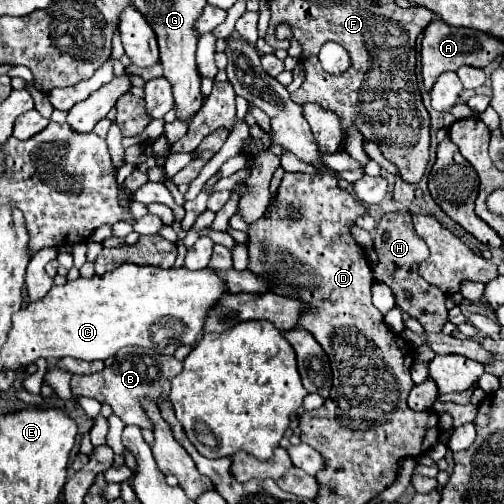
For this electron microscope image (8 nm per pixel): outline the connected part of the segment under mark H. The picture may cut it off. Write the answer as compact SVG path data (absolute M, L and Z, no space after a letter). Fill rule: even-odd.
M409 212L385 214L375 228L373 242L375 242L375 252L379 256L379 262L373 268L375 280L385 282L393 290L397 306L403 312L407 312L411 318L417 318L427 332L441 332L443 324L447 322L447 308L445 308L447 294L441 292L437 286L427 284L417 272L419 264L429 256L429 248L425 240L421 240L415 234L411 214Z

